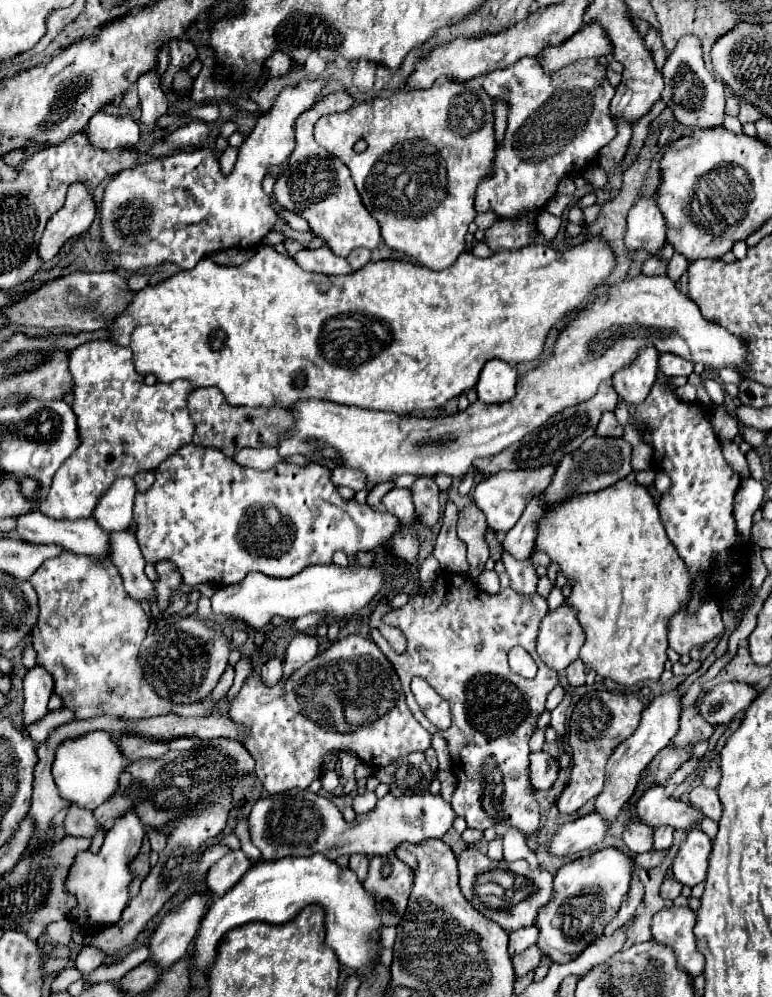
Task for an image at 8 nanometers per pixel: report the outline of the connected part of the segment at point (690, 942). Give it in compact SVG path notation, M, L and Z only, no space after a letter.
M665 908L659 910L651 920L651 934L653 940L667 944L673 948L679 966L697 976L703 972L703 954L697 950L697 940L693 934L695 926L695 912L687 908Z

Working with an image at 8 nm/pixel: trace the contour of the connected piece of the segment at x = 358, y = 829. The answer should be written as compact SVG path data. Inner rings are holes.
M309 790L279 792L255 802L249 816L251 842L261 850L263 860L279 860L285 856L313 856L317 852L335 860L355 852L365 856L387 856L401 842L421 842L427 838L441 838L453 824L453 808L441 796L413 794L393 798L387 794L377 806L353 822L345 822L339 808L319 794Z

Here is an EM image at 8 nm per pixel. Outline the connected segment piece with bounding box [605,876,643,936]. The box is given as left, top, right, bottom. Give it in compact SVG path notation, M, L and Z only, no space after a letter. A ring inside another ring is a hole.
M633 876L633 880L631 880L631 890L629 890L629 894L623 898L621 910L619 910L617 916L605 926L605 936L613 934L613 932L619 930L621 926L625 926L625 922L629 922L629 920L635 916L641 900L643 900L643 884L641 884L641 880L639 880L637 876Z

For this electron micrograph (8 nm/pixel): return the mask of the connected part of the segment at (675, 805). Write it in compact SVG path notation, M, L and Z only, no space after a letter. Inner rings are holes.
M655 786L641 796L637 802L637 816L653 828L665 824L675 830L693 830L705 818L699 808L667 796L663 786Z

